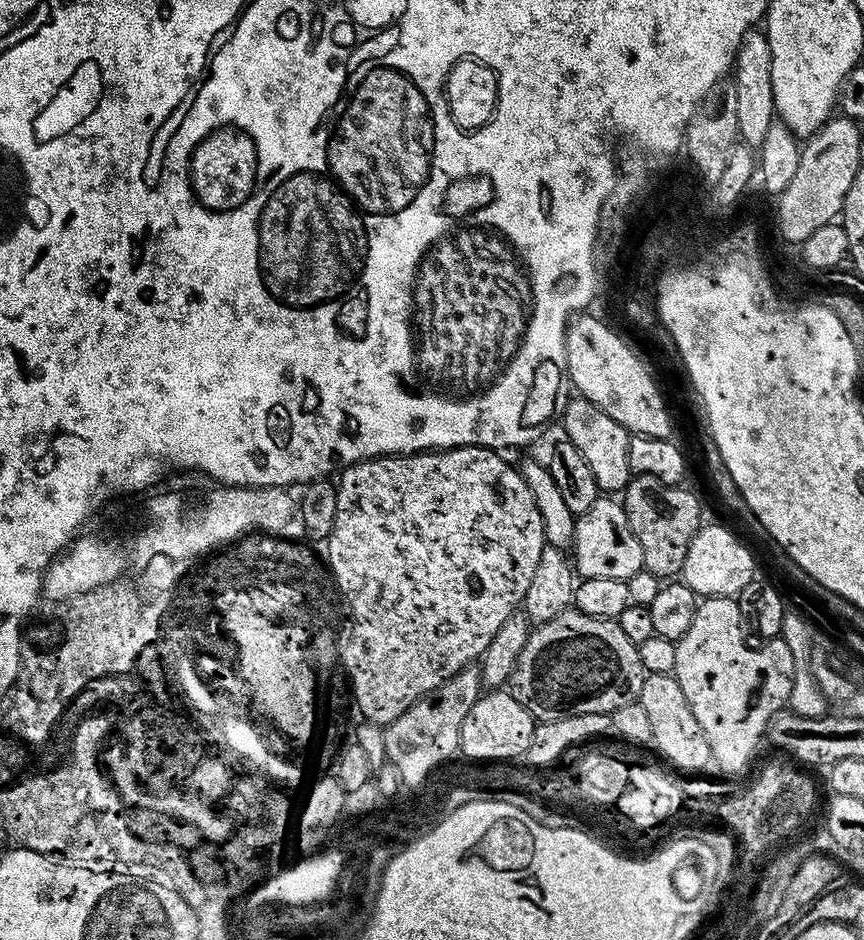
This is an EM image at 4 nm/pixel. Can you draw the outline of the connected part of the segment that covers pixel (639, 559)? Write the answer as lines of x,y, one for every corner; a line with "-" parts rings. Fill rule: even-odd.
616,498
596,500
590,510
579,513
570,556
574,561
575,575
584,580
610,578
632,582
639,572
645,571
642,542
630,526
630,518
623,503

